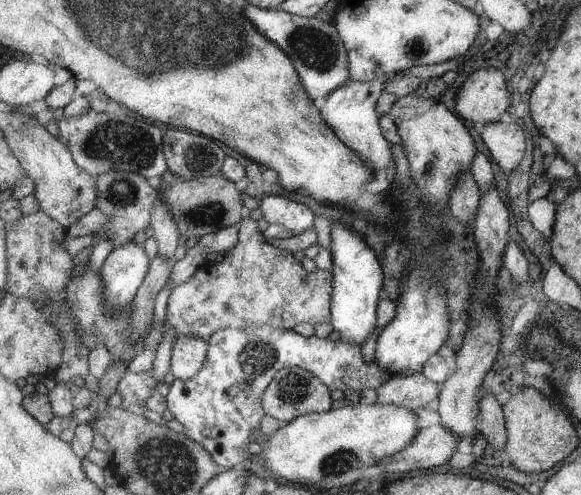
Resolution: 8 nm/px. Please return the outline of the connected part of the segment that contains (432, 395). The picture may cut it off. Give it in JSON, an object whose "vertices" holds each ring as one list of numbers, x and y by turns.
{"vertices":[[423,372,408,377,397,375,377,389,377,402,419,410,439,400,442,387]]}

